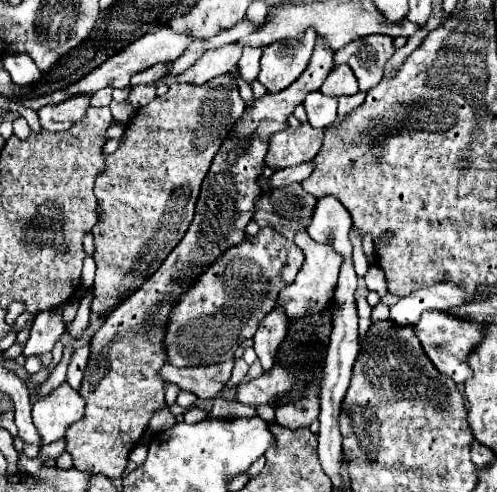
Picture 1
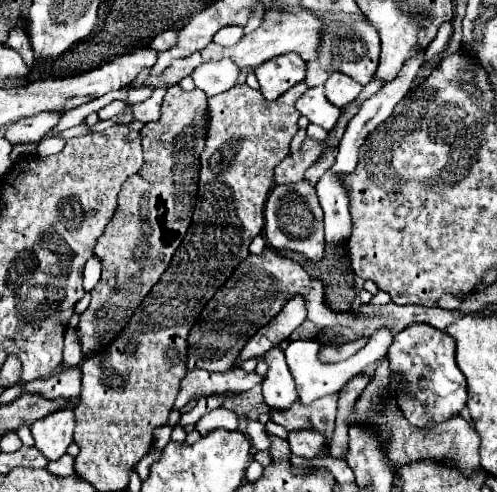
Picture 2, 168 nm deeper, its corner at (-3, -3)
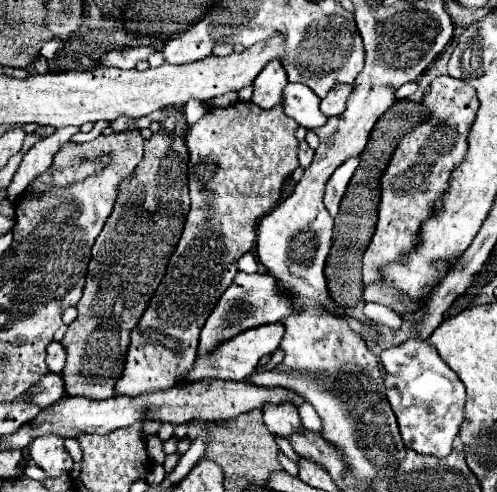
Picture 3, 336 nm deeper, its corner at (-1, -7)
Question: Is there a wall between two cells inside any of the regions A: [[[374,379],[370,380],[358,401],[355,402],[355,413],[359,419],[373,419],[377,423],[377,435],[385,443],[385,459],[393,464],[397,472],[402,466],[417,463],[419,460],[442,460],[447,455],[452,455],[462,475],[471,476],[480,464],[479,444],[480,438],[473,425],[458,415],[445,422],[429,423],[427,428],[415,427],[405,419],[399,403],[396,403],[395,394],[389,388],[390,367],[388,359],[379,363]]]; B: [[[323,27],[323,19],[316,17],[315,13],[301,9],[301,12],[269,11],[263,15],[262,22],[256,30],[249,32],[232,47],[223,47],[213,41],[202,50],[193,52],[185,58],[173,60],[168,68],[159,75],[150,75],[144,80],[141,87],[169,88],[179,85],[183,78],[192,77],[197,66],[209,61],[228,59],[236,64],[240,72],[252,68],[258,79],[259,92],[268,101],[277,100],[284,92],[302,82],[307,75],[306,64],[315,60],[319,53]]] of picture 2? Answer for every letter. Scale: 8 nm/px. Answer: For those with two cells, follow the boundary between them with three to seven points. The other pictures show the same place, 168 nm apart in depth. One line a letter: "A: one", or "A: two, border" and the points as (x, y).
A: one
B: two, border (306, 63), (296, 53), (288, 52), (271, 57), (253, 71)

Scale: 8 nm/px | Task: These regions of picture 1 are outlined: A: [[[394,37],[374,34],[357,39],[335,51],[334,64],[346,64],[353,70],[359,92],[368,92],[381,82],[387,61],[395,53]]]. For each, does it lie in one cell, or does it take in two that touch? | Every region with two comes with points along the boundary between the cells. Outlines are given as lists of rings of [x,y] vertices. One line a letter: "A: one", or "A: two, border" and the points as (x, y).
A: one

